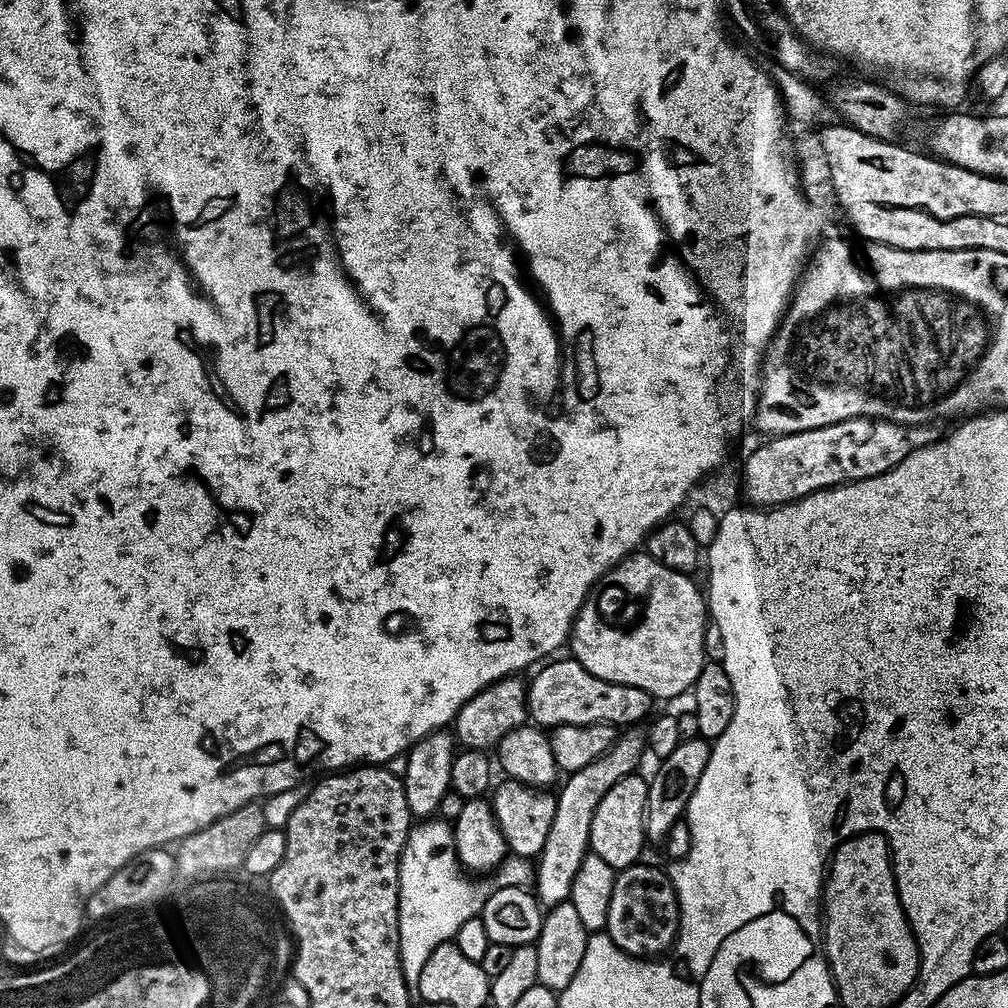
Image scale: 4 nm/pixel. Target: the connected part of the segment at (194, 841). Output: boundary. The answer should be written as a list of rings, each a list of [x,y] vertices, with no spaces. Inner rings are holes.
[[[253,802],[238,810],[228,812],[210,826],[190,834],[185,840],[181,840],[175,845],[177,873],[181,877],[184,875],[188,882],[235,873],[232,872],[235,868],[237,870],[243,869],[244,859],[250,846],[254,846],[254,842],[258,842],[258,838],[264,831],[266,831],[264,810],[259,803]]]

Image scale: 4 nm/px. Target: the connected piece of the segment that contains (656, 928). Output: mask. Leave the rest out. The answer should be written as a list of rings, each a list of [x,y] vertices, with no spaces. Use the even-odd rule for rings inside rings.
[[[637,862],[616,872],[606,931],[608,937],[626,954],[656,958],[667,953],[676,942],[676,931],[680,928],[680,907],[671,875],[665,869],[663,872],[652,864],[644,863]]]

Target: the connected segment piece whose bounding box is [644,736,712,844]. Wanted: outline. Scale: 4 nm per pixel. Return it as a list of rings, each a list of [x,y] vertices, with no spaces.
[[[699,736],[694,739],[681,740],[680,744],[663,757],[660,762],[656,778],[648,783],[647,811],[644,815],[645,839],[649,842],[663,843],[669,831],[685,815],[689,804],[689,798],[693,796],[694,790],[702,773],[706,770],[706,763],[712,753],[711,743]]]

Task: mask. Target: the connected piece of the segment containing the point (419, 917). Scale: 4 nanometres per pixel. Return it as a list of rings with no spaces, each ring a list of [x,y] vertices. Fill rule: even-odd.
[[[428,818],[423,822],[417,823],[415,827],[408,833],[408,841],[404,844],[404,853],[400,855],[400,913],[398,914],[398,942],[400,943],[400,965],[404,971],[406,982],[410,986],[415,986],[418,982],[418,974],[422,974],[422,966],[426,966],[426,958],[430,958],[430,954],[440,944],[447,944],[453,939],[458,930],[458,926],[462,926],[462,922],[470,922],[470,918],[480,916],[484,910],[484,901],[486,897],[494,891],[493,885],[488,884],[471,884],[468,880],[463,868],[460,866],[460,859],[456,857],[456,847],[454,846],[454,838],[449,821],[439,818]]]

